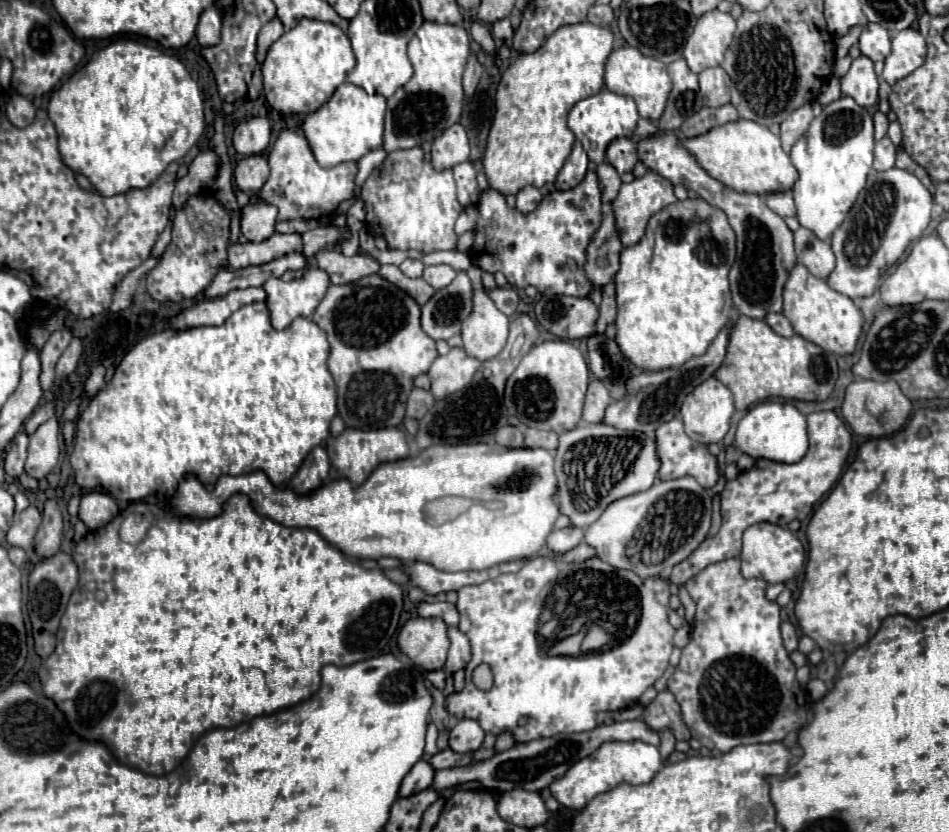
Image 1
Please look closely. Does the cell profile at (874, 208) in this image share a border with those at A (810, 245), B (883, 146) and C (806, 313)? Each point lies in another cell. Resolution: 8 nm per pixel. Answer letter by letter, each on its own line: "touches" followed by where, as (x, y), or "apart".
A: touches (834, 258)
B: touches (883, 170)
C: touches (837, 290)

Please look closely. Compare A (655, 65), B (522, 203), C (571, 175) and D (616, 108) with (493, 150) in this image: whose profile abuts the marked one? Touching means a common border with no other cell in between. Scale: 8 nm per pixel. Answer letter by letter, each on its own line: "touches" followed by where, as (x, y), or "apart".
A: touches (605, 64)
B: touches (526, 185)
C: touches (565, 160)
D: touches (574, 105)

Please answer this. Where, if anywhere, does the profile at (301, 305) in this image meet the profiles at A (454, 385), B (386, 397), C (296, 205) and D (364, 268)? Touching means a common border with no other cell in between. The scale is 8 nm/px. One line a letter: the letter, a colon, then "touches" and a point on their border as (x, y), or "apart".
A: apart
B: touches (321, 300)
C: apart
D: touches (324, 270)

